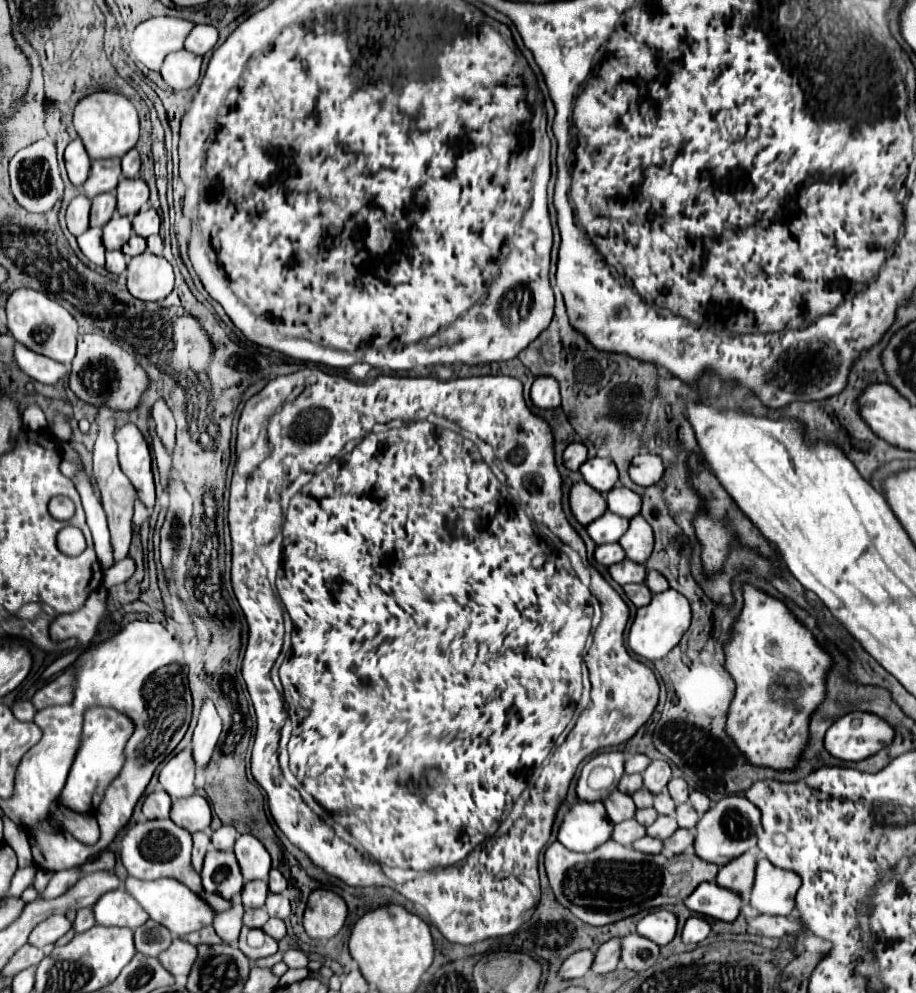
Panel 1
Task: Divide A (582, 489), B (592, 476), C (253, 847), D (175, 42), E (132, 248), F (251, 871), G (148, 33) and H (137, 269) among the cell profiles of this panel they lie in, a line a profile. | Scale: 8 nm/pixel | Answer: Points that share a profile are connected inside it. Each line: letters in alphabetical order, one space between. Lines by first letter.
A
B
C F
D G
E
H

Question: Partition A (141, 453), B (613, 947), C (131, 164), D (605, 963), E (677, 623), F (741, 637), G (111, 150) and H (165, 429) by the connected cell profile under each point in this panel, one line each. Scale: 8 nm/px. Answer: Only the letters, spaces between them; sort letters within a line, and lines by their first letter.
A
B D
C
E
F
G
H

